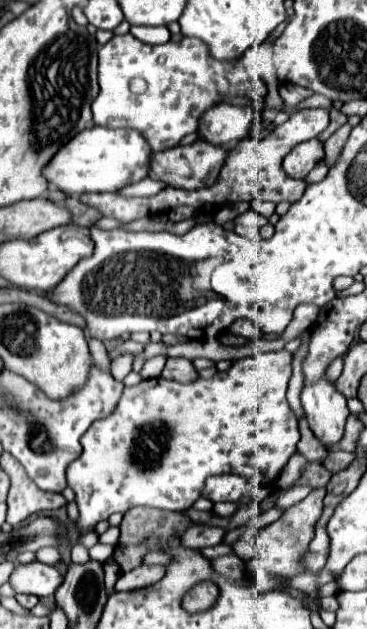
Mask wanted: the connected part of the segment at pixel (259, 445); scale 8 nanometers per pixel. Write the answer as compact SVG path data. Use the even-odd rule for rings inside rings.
M281 349L239 359L211 379L199 377L191 383L179 383L155 377L135 387L125 387L115 411L105 419L93 421L81 437L83 453L67 467L67 485L75 491L79 507L79 519L75 519L77 533L93 531L109 515L125 513L137 505L187 511L203 495L205 479L211 475L233 473L245 479L261 475L265 483L275 483L299 443L297 415L285 399L289 377L291 353Z

